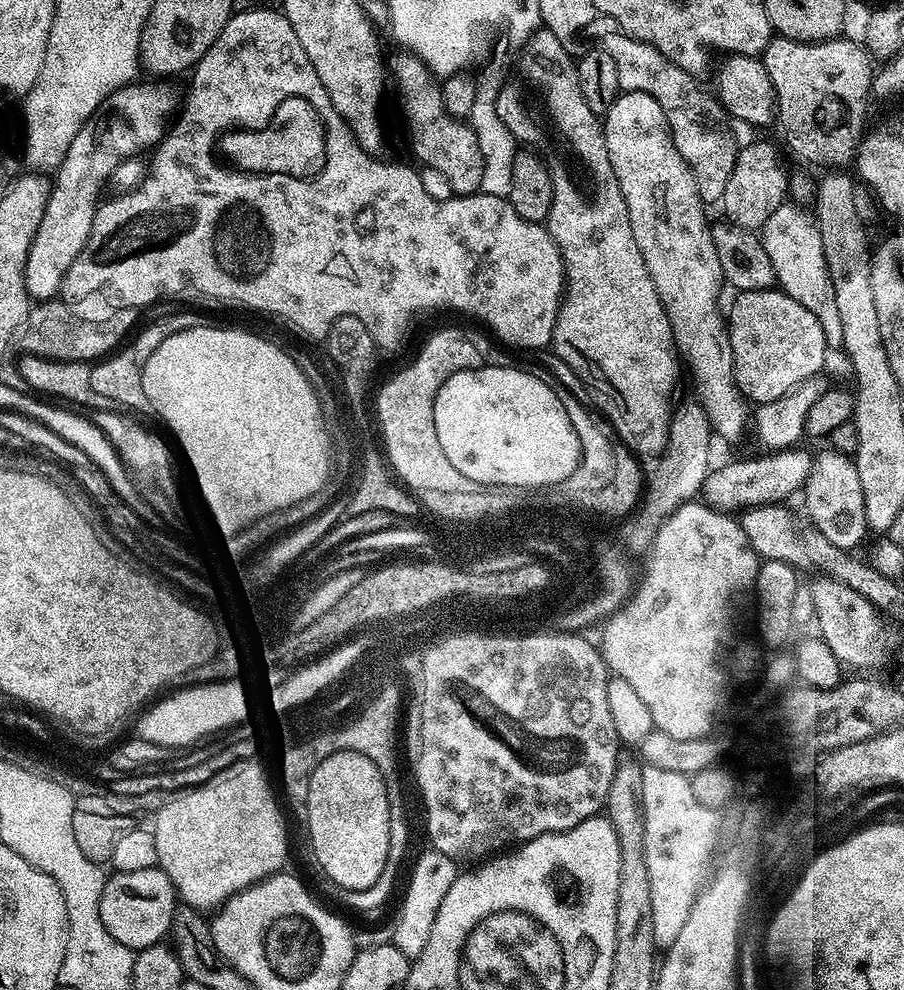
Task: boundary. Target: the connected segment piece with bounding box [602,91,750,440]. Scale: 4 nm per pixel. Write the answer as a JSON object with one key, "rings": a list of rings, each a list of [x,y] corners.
{"rings":[[[621,91],[616,101],[610,106],[610,110],[603,113],[602,123],[604,126],[604,137],[606,138],[606,150],[610,154],[610,166],[614,166],[614,178],[618,178],[618,186],[622,190],[622,198],[626,198],[626,210],[630,214],[630,230],[634,230],[634,242],[638,242],[638,250],[642,250],[642,258],[646,262],[646,270],[650,270],[650,278],[654,282],[654,290],[658,290],[658,298],[668,315],[668,321],[672,327],[672,342],[682,361],[683,367],[692,375],[692,384],[696,387],[695,399],[704,408],[704,413],[709,424],[712,425],[713,433],[724,440],[736,440],[744,431],[750,428],[750,404],[745,400],[744,395],[738,390],[736,379],[734,378],[734,366],[732,365],[732,347],[728,337],[728,325],[726,323],[725,313],[720,312],[720,284],[724,280],[722,266],[718,262],[718,250],[714,246],[710,219],[706,213],[706,205],[700,201],[698,186],[694,182],[694,174],[690,166],[678,154],[678,146],[674,146],[674,138],[670,126],[666,122],[666,114],[662,114],[662,106],[658,106],[656,99],[650,94],[641,92]]]}

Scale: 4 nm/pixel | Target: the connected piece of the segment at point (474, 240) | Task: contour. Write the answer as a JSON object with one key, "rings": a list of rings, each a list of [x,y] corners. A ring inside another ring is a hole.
{"rings":[[[271,6],[262,8],[245,8],[237,11],[222,26],[222,34],[206,50],[206,54],[191,69],[192,85],[188,88],[188,97],[183,97],[182,107],[178,112],[178,119],[169,127],[165,137],[155,145],[151,153],[152,165],[146,168],[146,175],[135,186],[129,187],[121,196],[113,200],[105,199],[97,207],[94,222],[86,238],[88,248],[88,288],[96,292],[96,284],[100,280],[120,280],[120,300],[124,300],[124,310],[144,308],[163,296],[172,296],[187,286],[188,280],[194,287],[200,288],[204,296],[213,296],[216,300],[233,300],[236,304],[245,304],[248,308],[257,308],[260,312],[273,312],[276,316],[285,316],[293,320],[308,336],[327,337],[330,326],[338,318],[353,316],[358,318],[370,330],[372,340],[377,349],[396,348],[404,340],[408,332],[408,323],[415,312],[424,312],[427,308],[453,308],[456,312],[465,312],[468,316],[477,316],[482,323],[488,324],[487,331],[501,345],[513,344],[516,348],[545,348],[552,342],[552,331],[556,325],[556,311],[560,309],[564,285],[564,259],[560,257],[558,246],[543,223],[535,224],[518,214],[507,198],[502,196],[485,196],[473,194],[471,196],[453,195],[450,200],[430,198],[422,186],[422,178],[414,167],[407,168],[404,164],[383,164],[373,153],[367,152],[356,140],[350,126],[338,114],[338,110],[329,107],[326,112],[327,148],[325,150],[324,168],[314,178],[300,179],[288,177],[282,173],[249,174],[245,171],[219,168],[212,157],[212,150],[217,147],[221,135],[237,126],[245,129],[265,127],[271,120],[279,104],[289,96],[303,96],[315,98],[321,105],[331,105],[330,94],[326,94],[326,86],[322,86],[322,78],[318,78],[318,70],[314,70],[314,62],[306,58],[306,50],[302,50],[302,42],[298,42],[298,34],[294,34],[294,26],[284,17],[283,11],[276,12]],[[100,240],[108,240],[108,256],[120,256],[120,268],[112,268],[112,264],[104,264],[96,252],[96,244]]]}

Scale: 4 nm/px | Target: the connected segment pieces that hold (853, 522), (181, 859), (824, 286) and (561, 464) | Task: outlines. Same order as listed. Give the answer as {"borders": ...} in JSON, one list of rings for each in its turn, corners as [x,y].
{"borders":[[[[831,450],[820,453],[817,451],[802,489],[803,496],[804,504],[808,507],[807,519],[812,527],[817,528],[826,538],[830,538],[834,546],[855,549],[854,546],[863,538],[864,531],[869,531],[866,506],[862,498],[862,482],[858,482],[858,470],[853,457]]],[[[259,759],[237,760],[225,766],[221,772],[213,771],[208,780],[195,787],[181,791],[173,795],[173,800],[168,800],[156,812],[156,825],[151,825],[150,831],[154,838],[154,846],[158,852],[157,865],[170,878],[176,895],[183,903],[191,908],[205,910],[204,908],[215,909],[217,906],[229,900],[235,892],[240,892],[243,888],[249,888],[251,884],[258,884],[265,880],[267,876],[275,876],[277,872],[285,867],[284,859],[288,856],[288,832],[284,829],[284,824],[280,821],[280,808],[276,805],[276,800],[272,797],[272,788],[268,785],[268,776],[264,773],[264,768],[259,764]]],[[[796,208],[784,211],[774,211],[762,227],[764,249],[776,267],[776,284],[794,298],[794,302],[802,302],[802,306],[818,318],[818,326],[822,326],[829,349],[839,349],[842,345],[842,321],[838,318],[838,306],[834,302],[834,286],[830,282],[826,254],[822,254],[820,232],[809,215],[807,217]]],[[[477,366],[462,370],[458,374],[450,374],[446,382],[438,390],[434,398],[434,430],[438,430],[438,446],[442,446],[442,451],[446,453],[446,458],[450,458],[450,466],[454,470],[459,470],[466,474],[466,478],[472,480],[473,485],[499,484],[502,480],[510,482],[543,482],[543,480],[560,480],[569,478],[574,474],[574,470],[580,466],[580,443],[578,435],[574,432],[574,426],[570,422],[567,410],[558,402],[558,394],[553,385],[548,385],[546,381],[539,380],[532,372],[523,372],[520,368],[505,366],[502,368],[492,368],[487,366]]]]}

